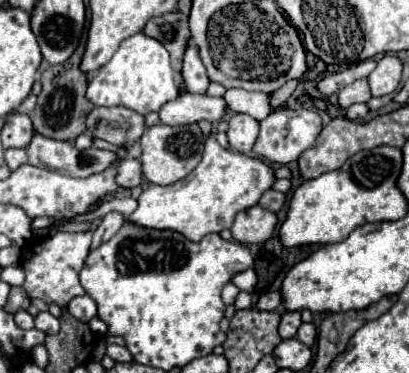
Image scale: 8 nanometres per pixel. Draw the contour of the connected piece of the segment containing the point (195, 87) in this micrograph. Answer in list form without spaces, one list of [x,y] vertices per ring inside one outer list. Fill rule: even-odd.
[[[193,43],[187,45],[187,51],[183,55],[183,79],[189,93],[205,93],[209,85],[209,77],[199,57],[199,47]]]

